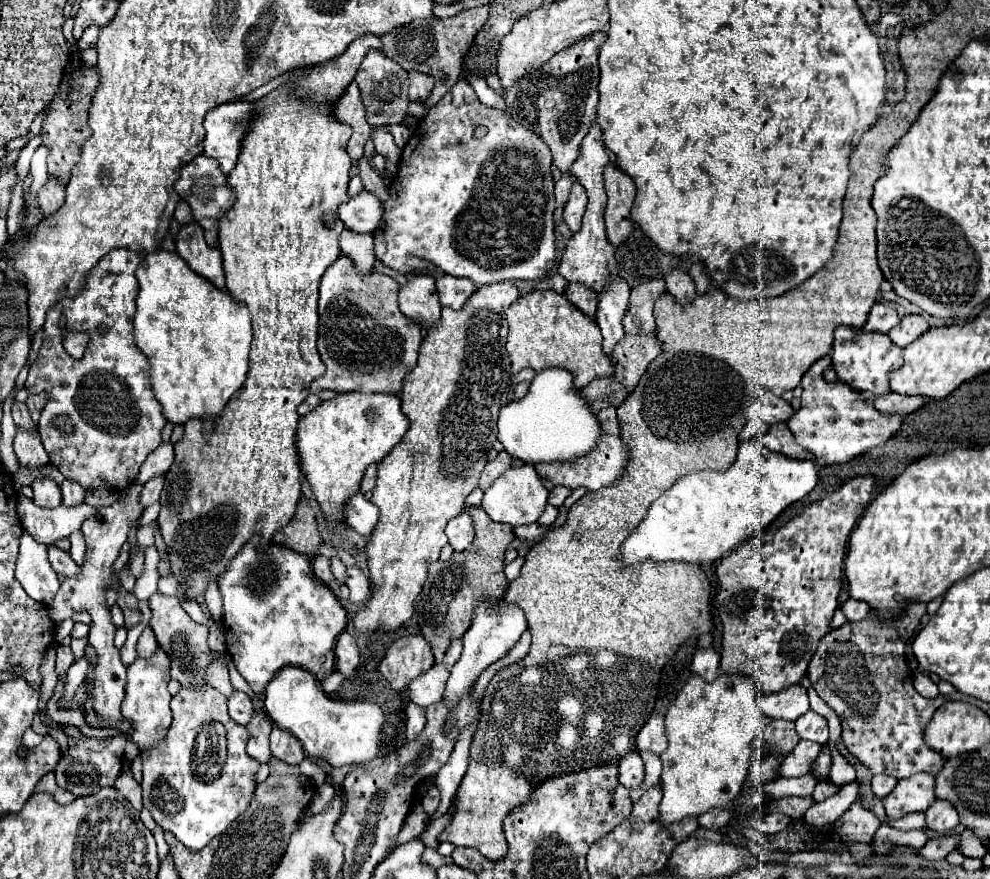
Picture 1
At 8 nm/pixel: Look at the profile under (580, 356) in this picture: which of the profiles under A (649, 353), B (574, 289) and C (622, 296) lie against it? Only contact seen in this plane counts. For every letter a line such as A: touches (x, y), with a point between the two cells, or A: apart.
A: touches (613, 364)
B: touches (578, 307)
C: touches (601, 338)

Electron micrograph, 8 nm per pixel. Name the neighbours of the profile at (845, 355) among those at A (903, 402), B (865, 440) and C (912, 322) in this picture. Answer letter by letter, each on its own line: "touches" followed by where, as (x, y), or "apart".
A: touches (879, 393)
B: touches (854, 389)
C: touches (893, 342)

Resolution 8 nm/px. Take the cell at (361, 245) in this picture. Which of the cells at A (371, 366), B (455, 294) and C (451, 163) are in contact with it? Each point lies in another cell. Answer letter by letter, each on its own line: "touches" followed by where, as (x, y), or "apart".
A: touches (354, 265)
B: apart
C: touches (374, 245)

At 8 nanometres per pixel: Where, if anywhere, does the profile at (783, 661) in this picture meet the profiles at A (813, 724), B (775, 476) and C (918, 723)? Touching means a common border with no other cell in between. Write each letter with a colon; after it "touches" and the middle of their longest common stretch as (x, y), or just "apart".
A: apart
B: touches (740, 544)
C: touches (816, 649)

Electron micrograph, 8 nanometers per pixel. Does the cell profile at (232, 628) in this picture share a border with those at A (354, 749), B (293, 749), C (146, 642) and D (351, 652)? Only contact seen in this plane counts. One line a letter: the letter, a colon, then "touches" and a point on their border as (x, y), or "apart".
A: touches (292, 665)
B: apart
C: apart
D: touches (334, 651)

